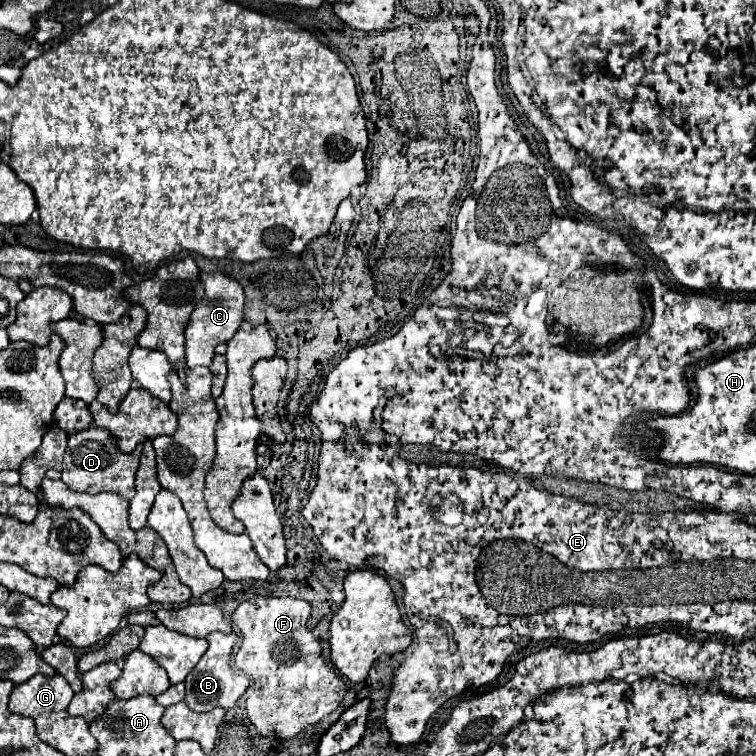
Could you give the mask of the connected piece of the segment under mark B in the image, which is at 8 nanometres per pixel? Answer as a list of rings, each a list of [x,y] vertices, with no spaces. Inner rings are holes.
[[[212,632],[206,636],[206,640],[210,644],[206,654],[200,658],[196,668],[184,680],[184,684],[186,684],[186,698],[184,700],[196,712],[210,712],[216,706],[222,706],[228,710],[246,692],[246,688],[250,684],[250,680],[242,672],[234,672],[230,666],[230,656],[232,656],[232,650],[238,642],[238,636],[234,632],[230,632],[230,634]]]

